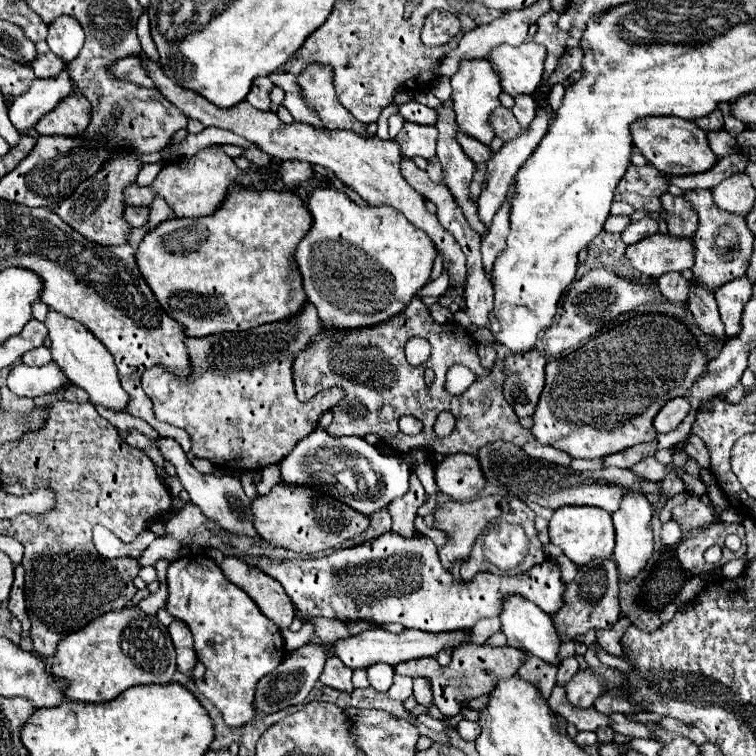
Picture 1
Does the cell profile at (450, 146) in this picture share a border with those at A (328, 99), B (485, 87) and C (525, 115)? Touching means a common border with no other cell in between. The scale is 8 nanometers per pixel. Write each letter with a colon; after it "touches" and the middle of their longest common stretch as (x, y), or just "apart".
A: apart
B: touches (454, 115)
C: apart

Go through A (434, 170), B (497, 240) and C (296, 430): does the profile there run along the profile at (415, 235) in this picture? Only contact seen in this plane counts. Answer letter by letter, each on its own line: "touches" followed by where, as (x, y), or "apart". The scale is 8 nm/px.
A: apart
B: apart
C: touches (316, 312)

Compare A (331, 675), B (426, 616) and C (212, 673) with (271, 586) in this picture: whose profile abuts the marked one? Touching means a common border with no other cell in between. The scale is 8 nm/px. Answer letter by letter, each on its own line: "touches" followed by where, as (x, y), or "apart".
A: apart
B: touches (272, 577)
C: touches (249, 597)

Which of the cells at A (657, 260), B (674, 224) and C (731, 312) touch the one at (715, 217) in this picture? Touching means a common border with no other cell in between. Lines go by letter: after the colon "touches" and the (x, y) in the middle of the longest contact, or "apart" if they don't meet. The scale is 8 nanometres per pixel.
A: touches (694, 253)
B: touches (693, 211)
C: touches (728, 282)

